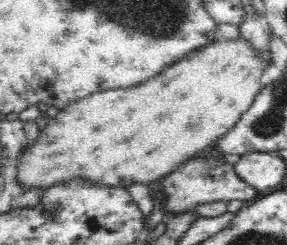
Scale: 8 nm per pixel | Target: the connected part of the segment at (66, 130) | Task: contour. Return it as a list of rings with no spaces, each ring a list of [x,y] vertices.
[[[220,37],[172,62],[158,75],[136,87],[110,89],[71,103],[60,110],[48,127],[40,131],[38,139],[28,143],[20,153],[17,180],[27,189],[40,189],[42,195],[52,185],[80,177],[97,185],[122,188],[135,183],[148,185],[160,182],[180,163],[186,163],[196,153],[213,145],[238,123],[264,86],[262,77],[270,65],[271,62],[258,58],[256,50],[244,38]]]

